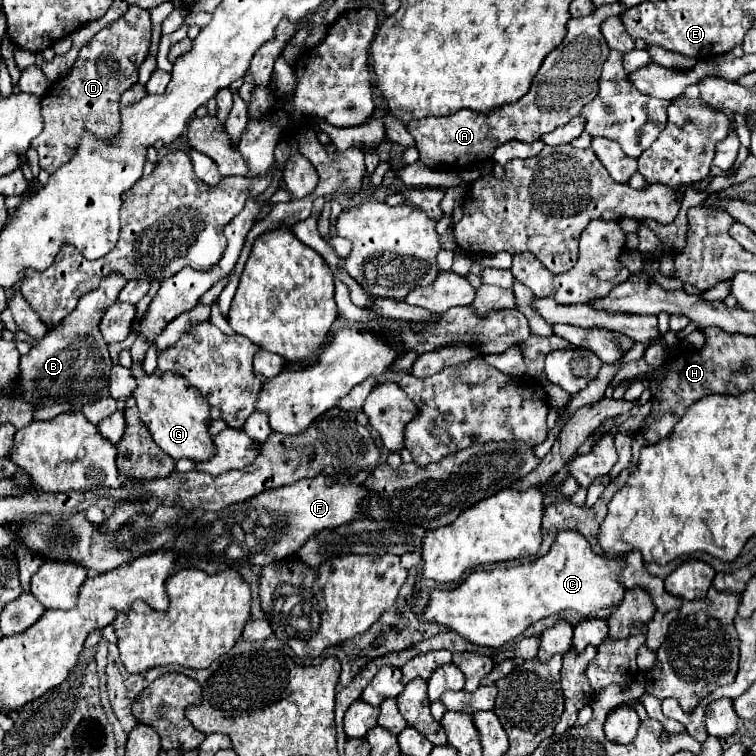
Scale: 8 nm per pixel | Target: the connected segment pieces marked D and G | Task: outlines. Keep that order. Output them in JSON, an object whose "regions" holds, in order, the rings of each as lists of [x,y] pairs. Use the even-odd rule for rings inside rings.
{"regions":[[[[132,5],[118,21],[104,27],[100,33],[92,37],[88,45],[80,49],[80,55],[66,77],[60,77],[52,83],[48,95],[42,99],[42,117],[44,131],[32,141],[32,149],[36,149],[40,157],[40,167],[48,173],[54,173],[60,165],[70,161],[72,149],[78,145],[80,135],[84,131],[92,131],[98,137],[112,137],[120,129],[120,95],[130,89],[138,81],[138,69],[150,47],[150,13]]],[[[132,363],[132,377],[136,377],[136,389],[132,397],[136,399],[138,413],[142,423],[148,427],[154,443],[170,455],[174,461],[186,457],[192,461],[208,461],[214,453],[214,445],[208,433],[210,405],[200,395],[198,389],[192,389],[188,381],[178,377],[178,373],[144,373],[142,363]]]]}

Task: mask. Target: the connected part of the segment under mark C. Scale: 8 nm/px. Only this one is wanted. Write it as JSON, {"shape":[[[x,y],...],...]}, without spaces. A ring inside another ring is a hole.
{"shape":[[[560,531],[550,551],[536,561],[472,571],[456,589],[430,591],[428,605],[418,617],[428,623],[438,623],[474,645],[496,649],[522,635],[534,621],[564,609],[592,617],[604,607],[618,605],[626,593],[618,581],[618,573],[616,559],[596,555],[580,533]]]}

